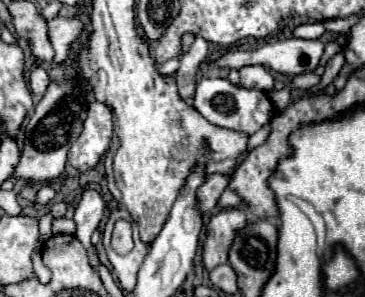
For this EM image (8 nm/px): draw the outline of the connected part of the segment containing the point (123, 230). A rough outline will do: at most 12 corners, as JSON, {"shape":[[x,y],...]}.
{"shape":[[118,219],[110,245],[116,253],[132,251],[132,227]]}

